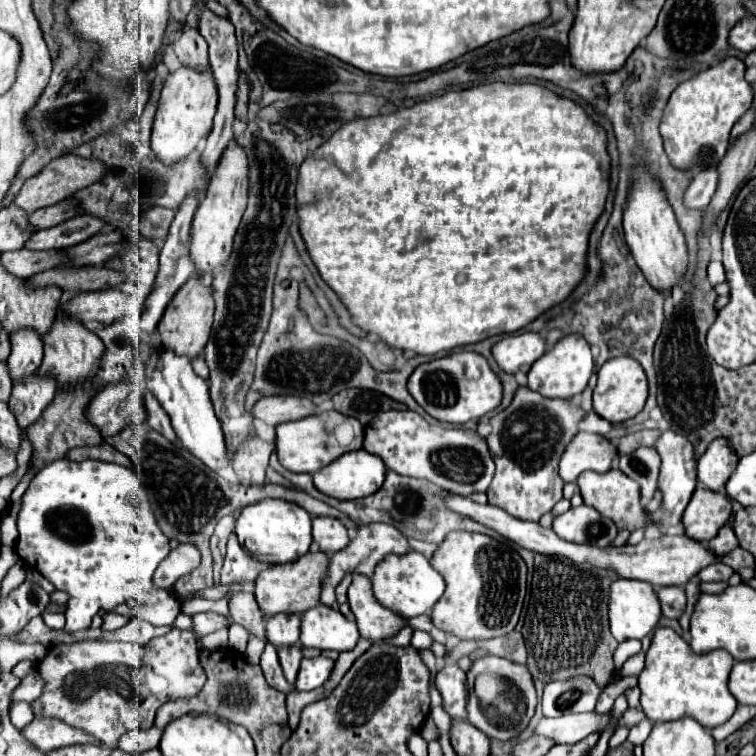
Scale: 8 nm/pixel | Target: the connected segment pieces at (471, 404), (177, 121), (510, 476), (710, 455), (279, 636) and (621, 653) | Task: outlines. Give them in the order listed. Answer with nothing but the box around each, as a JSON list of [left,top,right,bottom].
[[407,351,503,425],[151,67,217,167],[487,387,585,521],[697,439,739,491],[267,615,299,647],[615,641,641,669]]

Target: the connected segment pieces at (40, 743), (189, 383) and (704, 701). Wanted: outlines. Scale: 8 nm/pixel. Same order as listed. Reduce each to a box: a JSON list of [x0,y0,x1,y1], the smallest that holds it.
[[21,717,95,753],[147,351,231,471],[639,627,737,729]]

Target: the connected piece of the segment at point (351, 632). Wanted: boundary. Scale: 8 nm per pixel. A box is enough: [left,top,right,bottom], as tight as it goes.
[301,605,359,651]

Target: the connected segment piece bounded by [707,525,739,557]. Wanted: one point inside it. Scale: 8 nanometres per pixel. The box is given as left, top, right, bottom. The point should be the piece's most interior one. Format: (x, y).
(724, 541)

